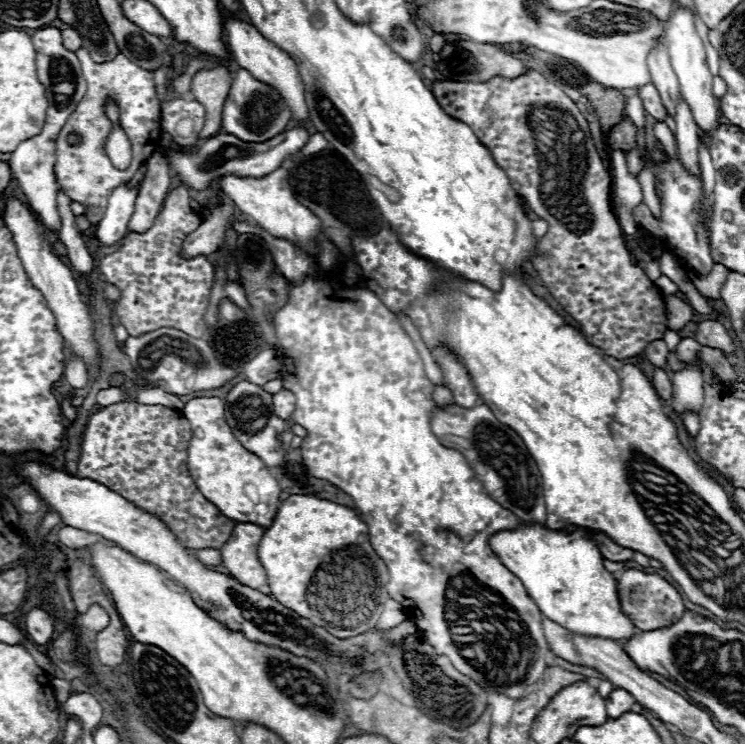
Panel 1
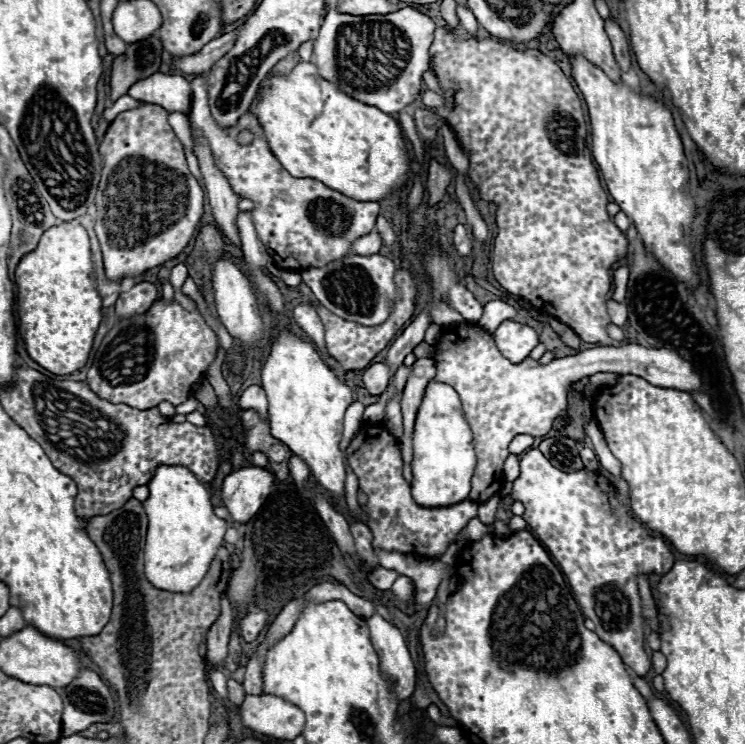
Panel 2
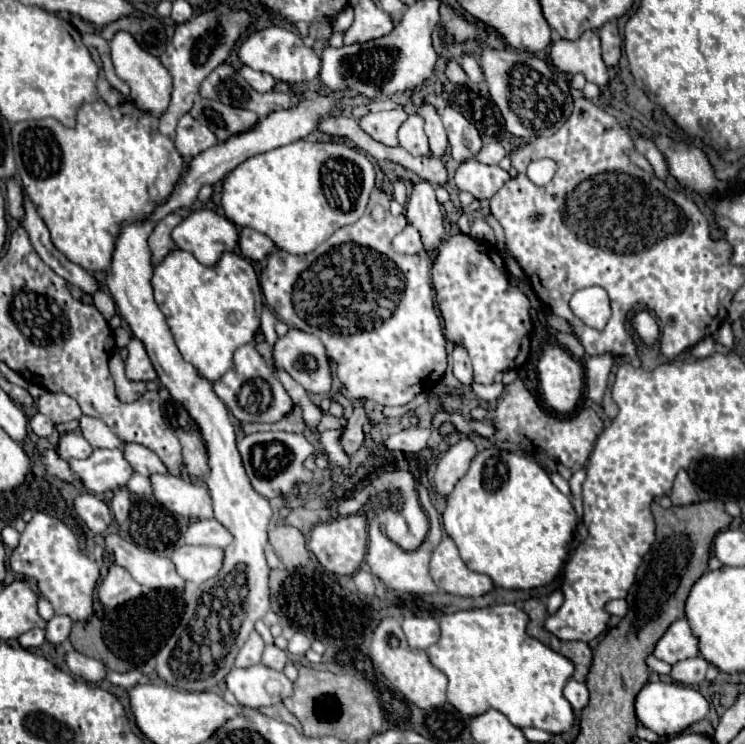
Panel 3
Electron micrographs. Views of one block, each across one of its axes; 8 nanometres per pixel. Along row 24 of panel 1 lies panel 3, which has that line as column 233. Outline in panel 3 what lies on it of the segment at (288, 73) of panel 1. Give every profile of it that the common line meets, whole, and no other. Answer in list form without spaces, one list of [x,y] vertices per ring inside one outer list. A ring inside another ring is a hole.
[[[196,210],[188,214],[172,232],[172,240],[182,250],[194,254],[204,266],[214,266],[224,252],[234,252],[238,246],[238,228],[212,210]]]

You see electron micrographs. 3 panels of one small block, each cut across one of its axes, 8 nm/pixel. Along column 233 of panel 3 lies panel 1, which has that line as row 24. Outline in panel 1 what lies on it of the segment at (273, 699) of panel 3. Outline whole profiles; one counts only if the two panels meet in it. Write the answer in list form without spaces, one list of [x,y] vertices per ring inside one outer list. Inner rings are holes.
[[[678,8],[670,16],[670,24],[666,30],[666,44],[668,44],[672,68],[680,82],[680,94],[686,100],[686,104],[690,104],[690,112],[692,112],[694,122],[698,124],[700,132],[704,136],[710,136],[710,132],[714,130],[714,124],[718,124],[718,98],[712,92],[712,74],[706,64],[706,52],[704,52],[700,36],[696,34],[694,20],[688,10]]]

